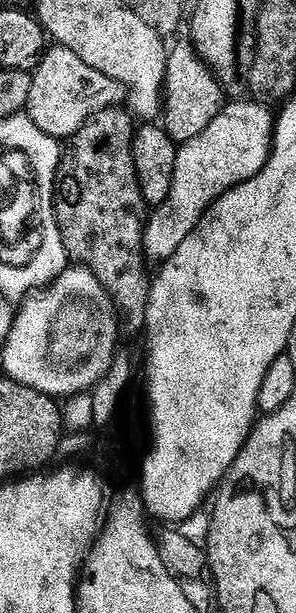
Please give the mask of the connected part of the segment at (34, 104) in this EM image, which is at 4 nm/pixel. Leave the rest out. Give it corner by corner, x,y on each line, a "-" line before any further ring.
55,44
53,48
47,48
41,54
37,62
38,70
33,70
32,95
28,99
25,112
36,128
46,132
48,136
69,139
98,110
117,106
123,100
124,91
112,79
85,65
75,52
66,50
59,44

